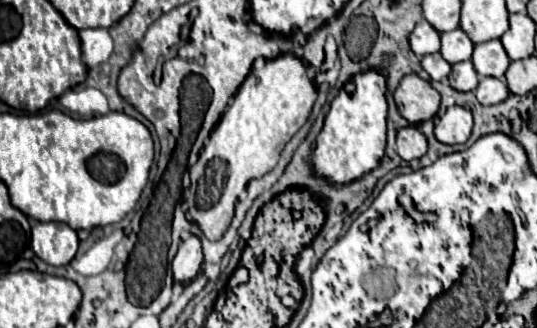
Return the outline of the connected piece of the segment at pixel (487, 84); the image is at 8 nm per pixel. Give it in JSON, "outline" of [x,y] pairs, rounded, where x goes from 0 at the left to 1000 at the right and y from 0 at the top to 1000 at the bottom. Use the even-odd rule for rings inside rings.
{"outline":[[[894,238],[894,256],[886,268],[886,299],[894,317],[912,323],[912,317],[927,317],[935,305],[946,299],[950,274],[939,250],[931,250],[927,238]]]}

